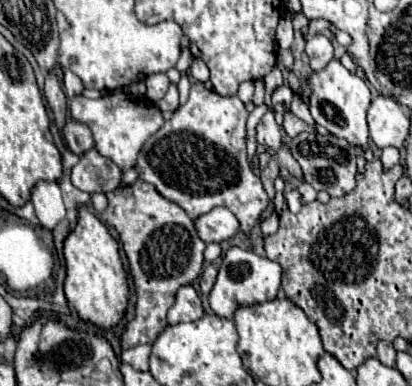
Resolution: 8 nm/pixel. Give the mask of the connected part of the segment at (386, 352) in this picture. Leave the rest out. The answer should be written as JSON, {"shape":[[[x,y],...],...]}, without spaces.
{"shape":[[[378,342],[378,360],[390,368],[394,368],[396,362],[396,350],[390,342]]]}

